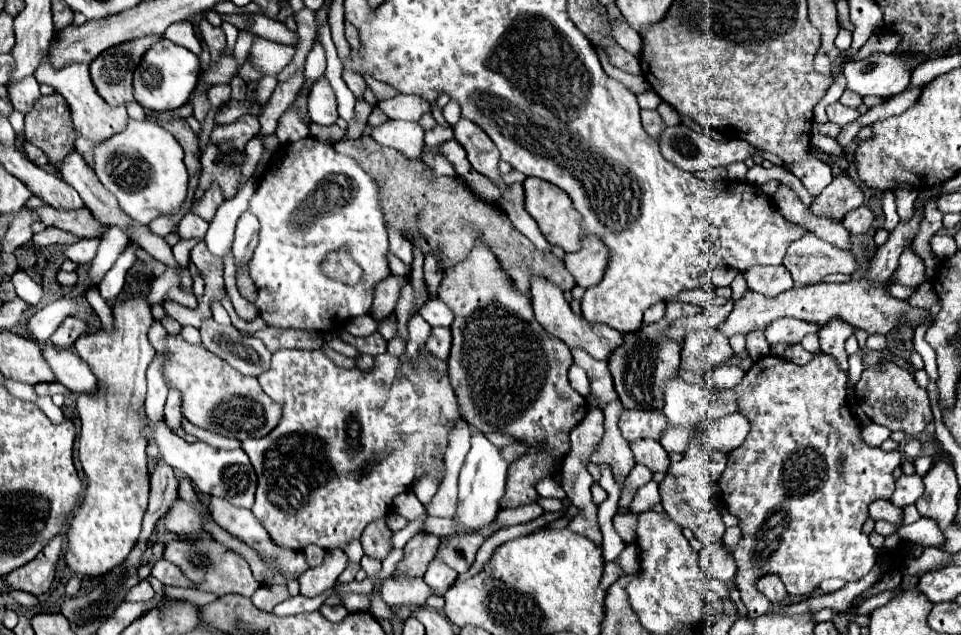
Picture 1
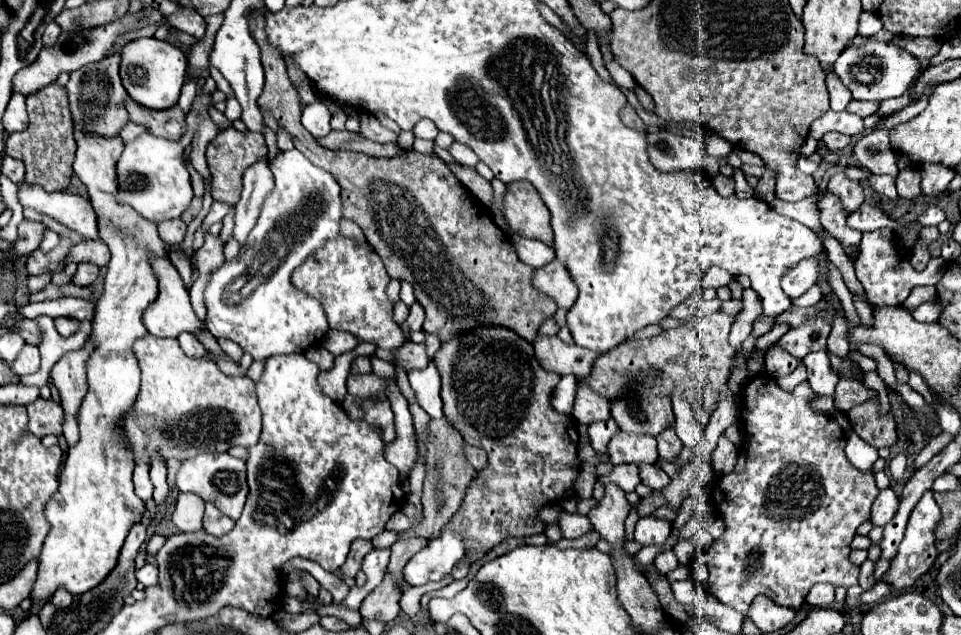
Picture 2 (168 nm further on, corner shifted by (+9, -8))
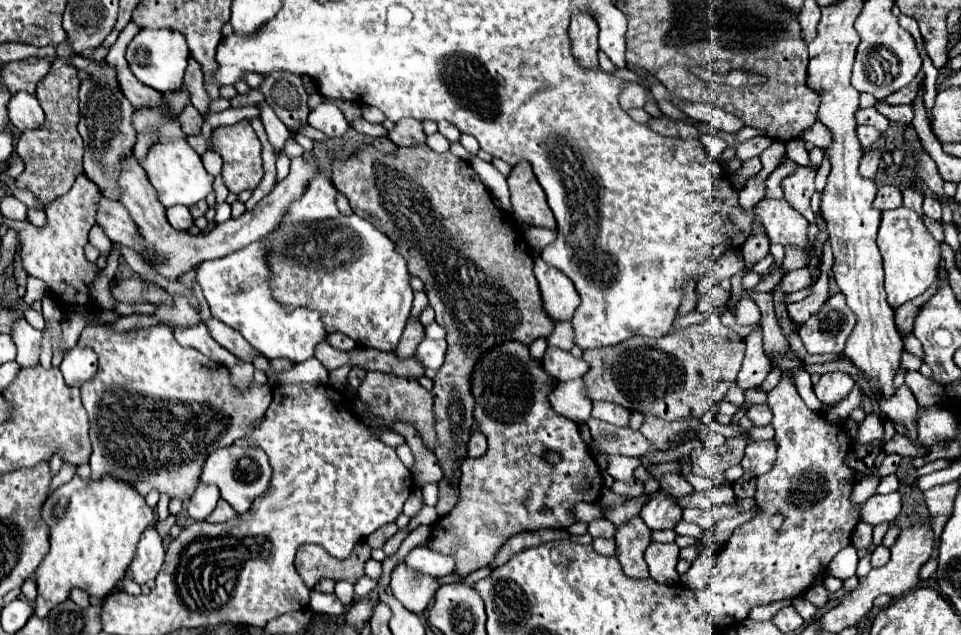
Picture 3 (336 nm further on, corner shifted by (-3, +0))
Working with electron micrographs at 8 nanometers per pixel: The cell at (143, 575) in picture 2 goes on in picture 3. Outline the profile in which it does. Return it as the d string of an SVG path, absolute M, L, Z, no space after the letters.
M154 526L146 528L140 542L138 542L138 552L136 558L130 564L132 570L132 578L136 584L146 584L148 580L154 580L156 574L160 572L164 562L164 546L162 546L162 538L156 532Z

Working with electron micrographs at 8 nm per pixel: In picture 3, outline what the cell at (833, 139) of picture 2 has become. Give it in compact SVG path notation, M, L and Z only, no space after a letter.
M858 126L858 138L864 148L870 148L880 138L880 132L872 126Z

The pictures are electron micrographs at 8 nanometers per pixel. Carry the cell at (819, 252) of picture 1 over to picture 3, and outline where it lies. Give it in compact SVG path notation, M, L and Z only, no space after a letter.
M800 268L800 270L792 270L784 276L784 280L780 282L780 290L784 294L790 294L790 292L796 292L796 290L802 290L810 284L810 270L808 268Z

